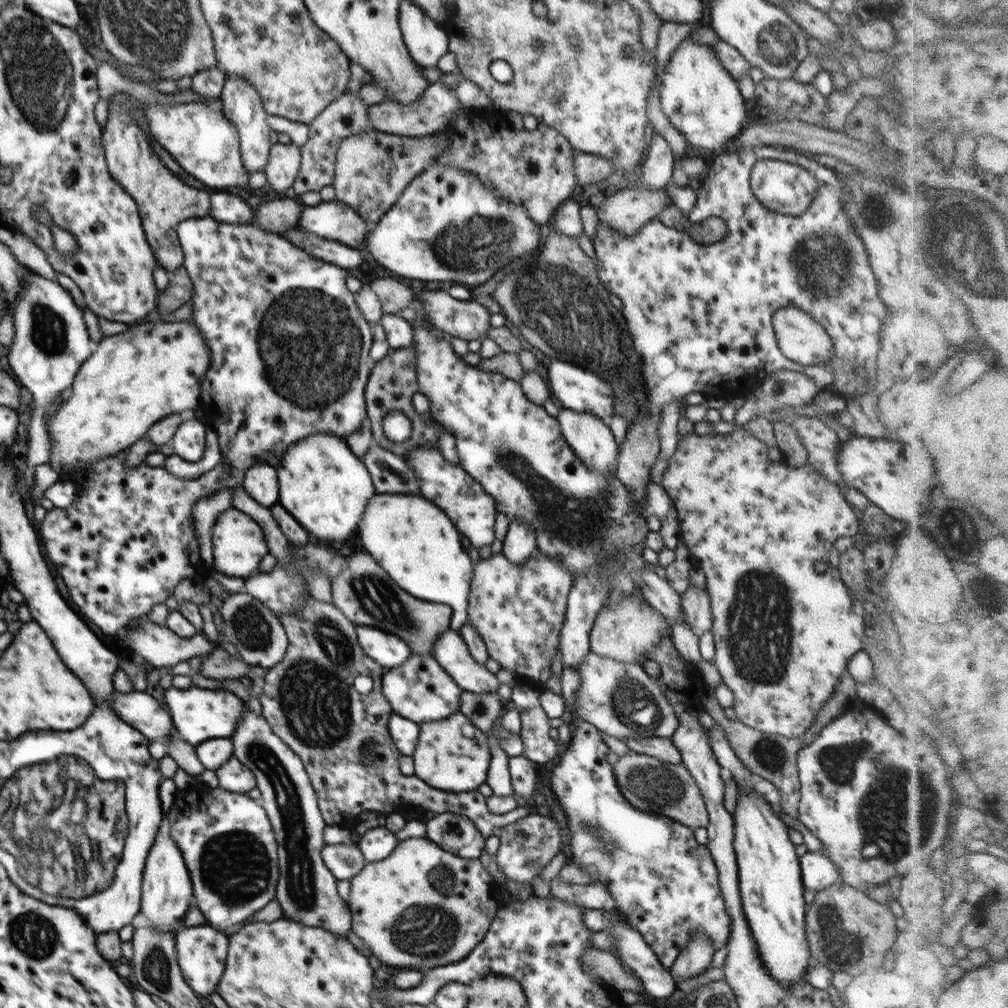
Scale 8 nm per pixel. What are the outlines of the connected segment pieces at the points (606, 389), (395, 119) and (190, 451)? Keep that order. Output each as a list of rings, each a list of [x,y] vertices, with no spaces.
[[[554,360],[548,366],[548,382],[551,394],[564,408],[600,418],[614,416],[612,388],[596,374]]]
[[[438,81],[430,84],[427,90],[411,104],[398,104],[384,100],[381,103],[369,105],[367,113],[369,123],[377,131],[405,137],[425,137],[447,128],[447,124],[455,119],[460,109],[461,103],[455,93],[447,87],[447,84]]]
[[[193,415],[180,423],[170,442],[176,455],[188,462],[196,462],[205,453],[205,426]]]

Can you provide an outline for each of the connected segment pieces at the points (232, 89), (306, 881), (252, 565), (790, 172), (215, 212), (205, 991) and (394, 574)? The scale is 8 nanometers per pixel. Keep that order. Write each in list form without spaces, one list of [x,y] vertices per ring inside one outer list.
[[[227,76],[221,92],[222,114],[238,129],[239,149],[242,162],[248,175],[250,172],[262,172],[267,165],[270,149],[270,127],[267,123],[269,115],[263,107],[263,100],[258,91],[245,80],[237,76]]]
[[[248,706],[236,727],[236,733],[230,738],[233,756],[254,774],[256,788],[261,792],[259,803],[273,826],[279,857],[279,879],[274,899],[280,903],[283,918],[306,926],[324,927],[335,935],[347,938],[353,914],[338,895],[337,878],[328,870],[322,858],[327,824],[302,759],[274,735],[264,716],[257,716]]]
[[[233,507],[218,515],[212,529],[213,562],[209,568],[232,578],[248,579],[256,574],[262,558],[269,553],[263,528],[244,512]]]
[[[764,159],[751,170],[751,189],[756,198],[768,209],[788,215],[802,215],[819,192],[819,181],[803,166],[781,160]]]
[[[212,194],[208,216],[226,224],[252,224],[255,212],[240,196],[234,194]]]
[[[208,924],[185,929],[180,928],[176,932],[177,961],[186,984],[194,993],[207,997],[209,994],[216,992],[216,987],[218,987],[225,971],[228,945],[229,936]]]
[[[375,494],[369,501],[359,522],[358,534],[362,538],[364,550],[408,594],[426,601],[451,606],[450,629],[460,631],[462,626],[467,623],[467,598],[470,592],[473,567],[470,555],[462,547],[460,542],[462,535],[455,524],[438,506],[420,495]]]

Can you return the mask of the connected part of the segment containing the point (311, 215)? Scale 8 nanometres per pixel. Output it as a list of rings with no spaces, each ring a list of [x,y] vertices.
[[[333,200],[316,206],[304,206],[296,228],[324,240],[352,248],[364,248],[372,225],[345,202]]]

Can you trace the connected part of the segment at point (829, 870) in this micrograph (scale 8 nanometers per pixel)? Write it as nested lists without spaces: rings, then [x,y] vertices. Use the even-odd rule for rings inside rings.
[[[808,852],[799,861],[805,890],[817,893],[840,880],[838,867],[821,852]]]

